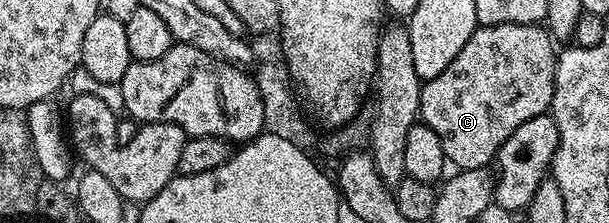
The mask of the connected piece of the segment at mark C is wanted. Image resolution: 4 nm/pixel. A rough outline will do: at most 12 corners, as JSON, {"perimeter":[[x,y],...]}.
{"perimeter":[[482,25],[422,84],[450,166],[550,112],[541,25]]}

